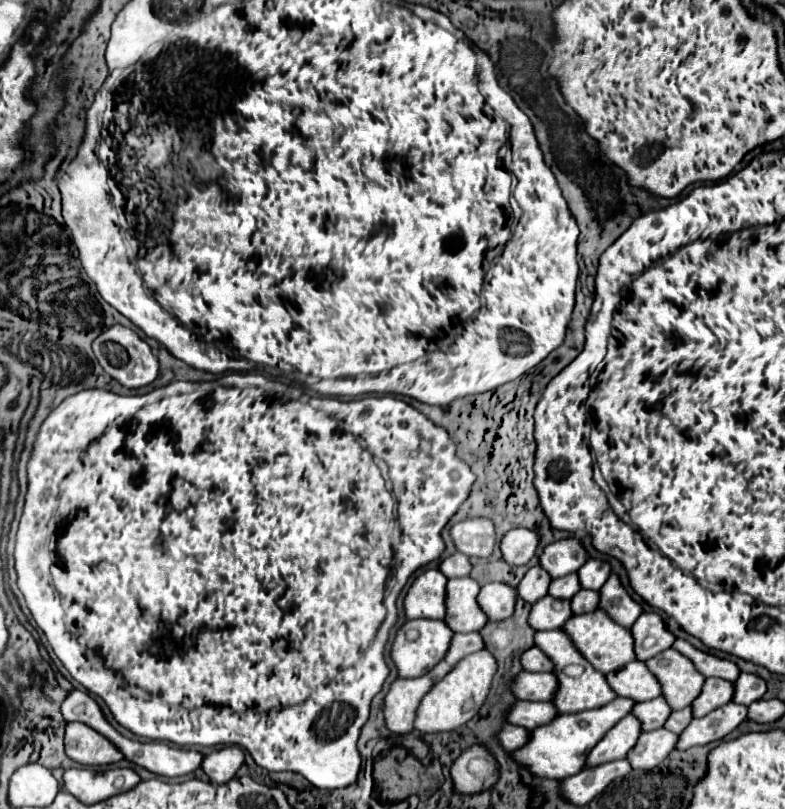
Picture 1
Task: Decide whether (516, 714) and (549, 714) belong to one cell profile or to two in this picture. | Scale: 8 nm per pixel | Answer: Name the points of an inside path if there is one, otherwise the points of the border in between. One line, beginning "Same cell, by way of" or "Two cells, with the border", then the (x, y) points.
Same cell, by way of (532, 714)

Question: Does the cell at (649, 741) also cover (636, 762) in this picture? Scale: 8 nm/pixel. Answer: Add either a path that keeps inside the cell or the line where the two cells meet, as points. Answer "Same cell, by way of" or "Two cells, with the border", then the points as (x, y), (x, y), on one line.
Same cell, by way of (644, 760)

